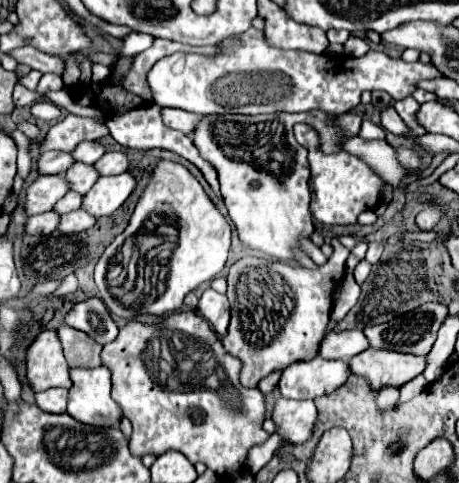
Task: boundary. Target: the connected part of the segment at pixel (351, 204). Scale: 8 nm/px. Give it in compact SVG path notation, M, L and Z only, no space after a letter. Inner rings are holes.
M296 123L294 135L300 145L308 149L308 161L310 161L310 191L312 191L312 203L310 211L316 217L316 221L324 225L352 225L356 223L358 215L368 209L376 209L376 201L380 203L380 191L386 185L376 171L362 161L356 155L350 155L346 151L340 151L336 155L324 155L320 151L320 137L318 131L306 123Z

